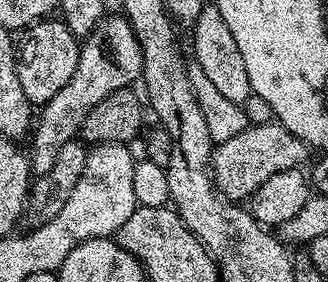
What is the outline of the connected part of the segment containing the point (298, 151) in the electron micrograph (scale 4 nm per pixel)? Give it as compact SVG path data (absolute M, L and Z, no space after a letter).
M278 122L254 123L246 126L228 141L215 144L212 148L210 170L216 190L226 199L233 201L251 200L255 191L276 173L303 168L304 158L310 154L304 143L290 129Z

